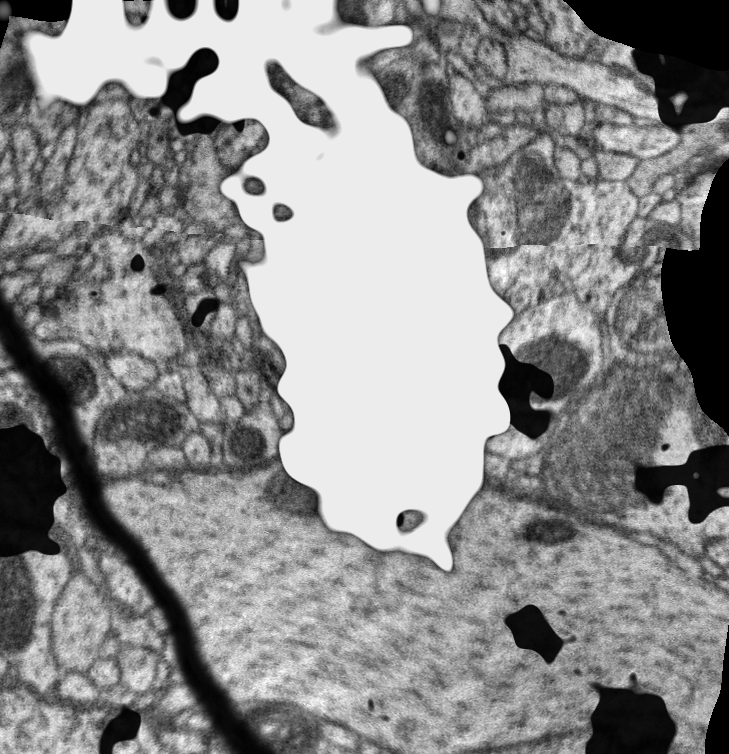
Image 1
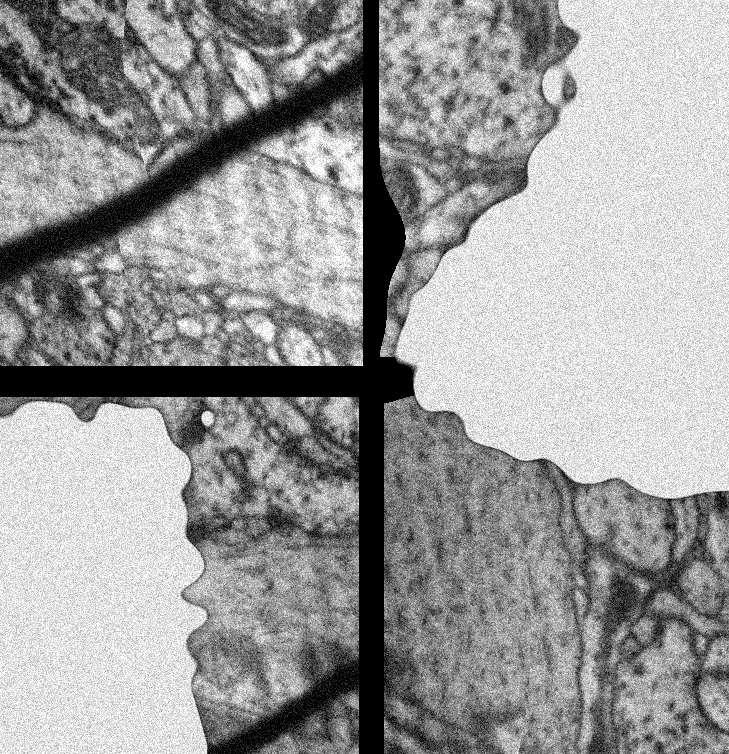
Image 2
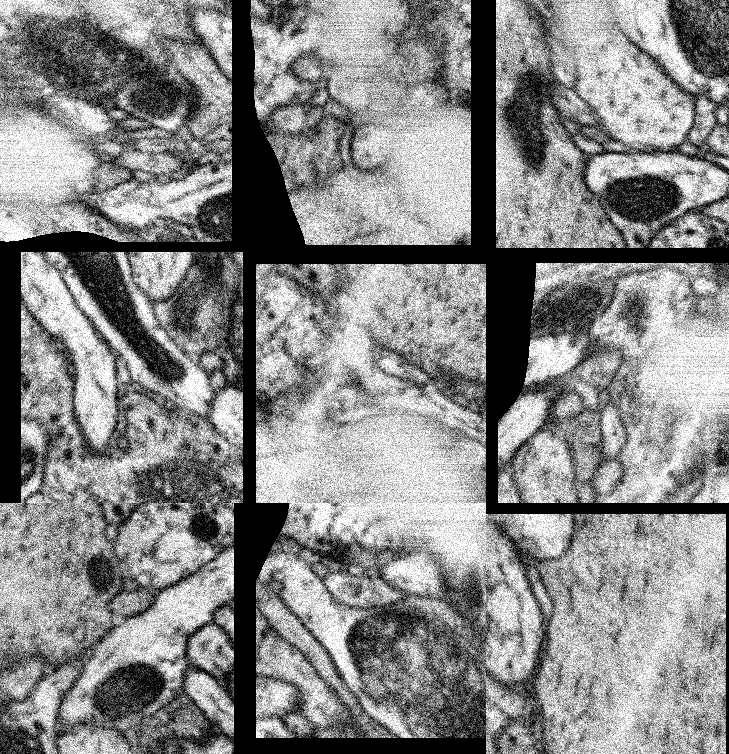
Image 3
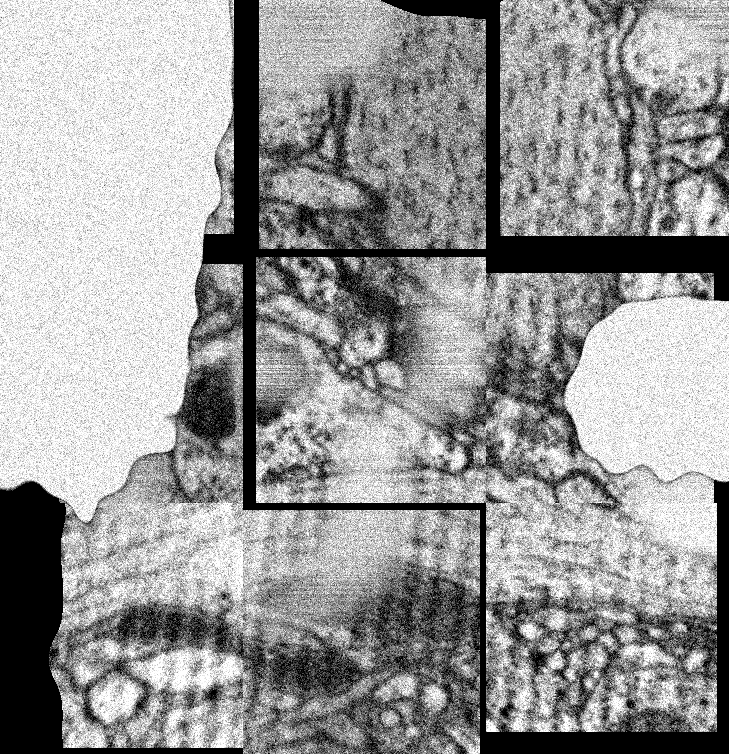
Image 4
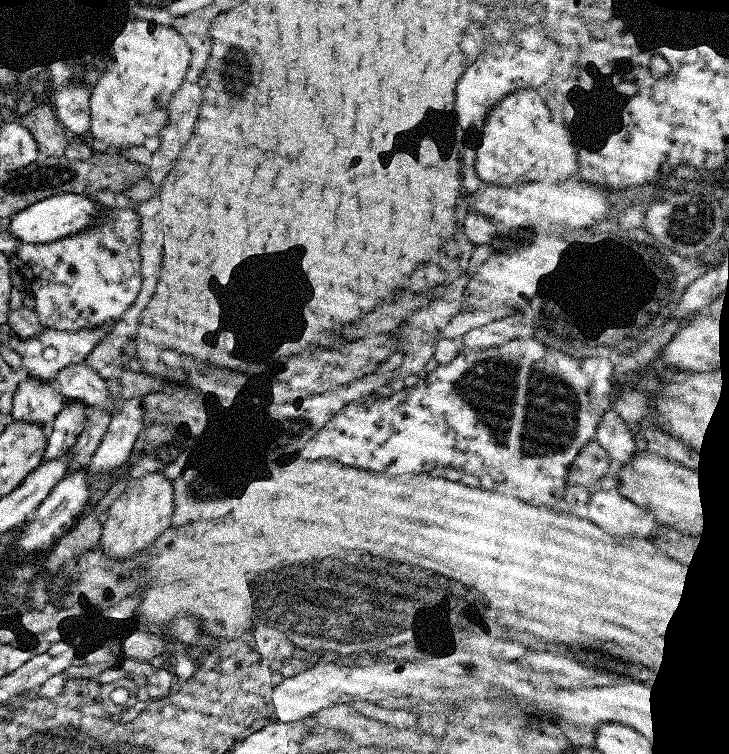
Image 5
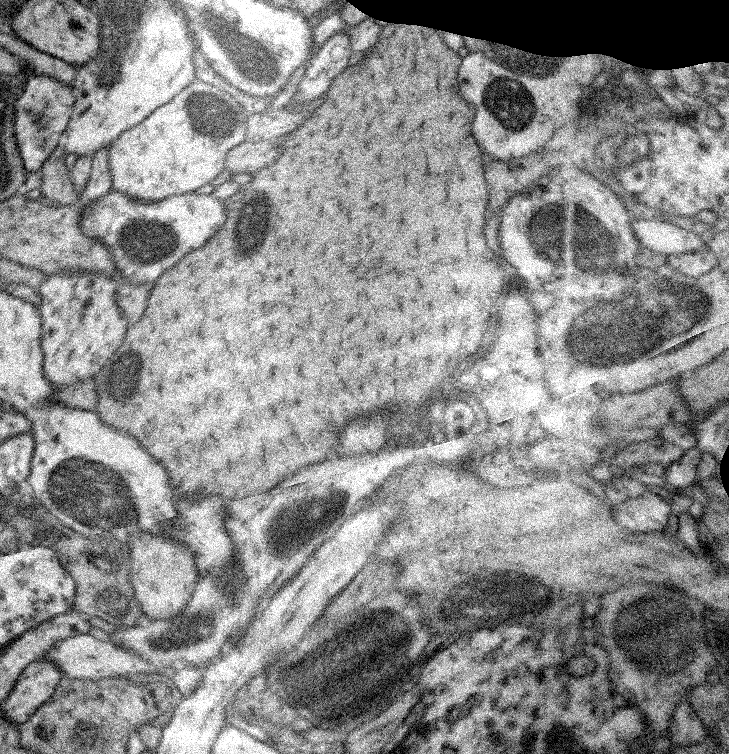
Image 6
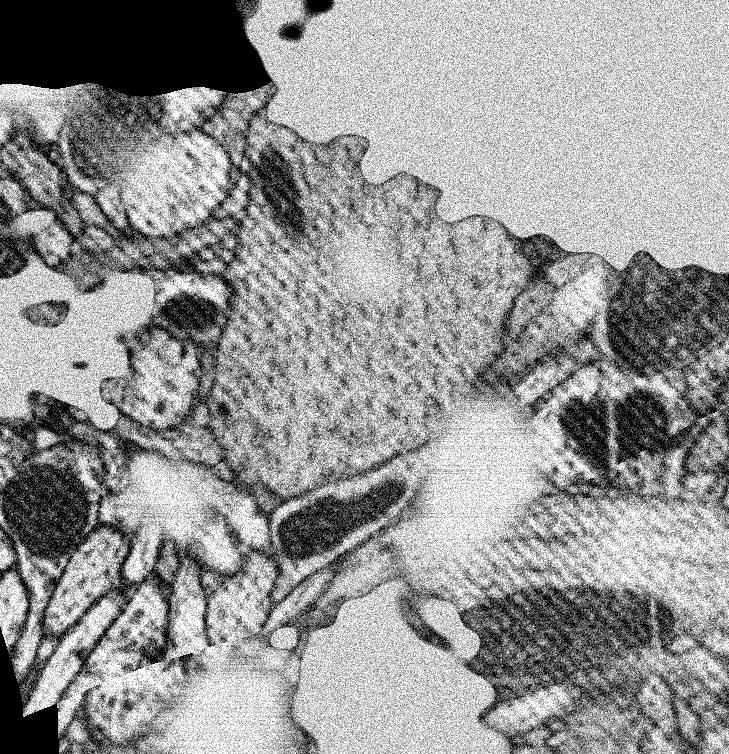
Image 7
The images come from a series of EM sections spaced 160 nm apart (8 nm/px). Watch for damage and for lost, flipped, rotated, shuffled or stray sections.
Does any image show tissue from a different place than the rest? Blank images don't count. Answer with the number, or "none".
1

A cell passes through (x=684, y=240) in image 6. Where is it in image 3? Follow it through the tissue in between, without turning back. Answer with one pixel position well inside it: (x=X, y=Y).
(x=419, y=572)

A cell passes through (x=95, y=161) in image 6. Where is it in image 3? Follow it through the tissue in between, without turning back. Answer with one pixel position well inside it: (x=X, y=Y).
(x=705, y=121)

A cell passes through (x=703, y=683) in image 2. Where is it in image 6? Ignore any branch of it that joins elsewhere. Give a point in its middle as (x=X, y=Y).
(x=151, y=238)

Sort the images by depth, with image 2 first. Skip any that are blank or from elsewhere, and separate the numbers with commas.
2, 4, 5, 7, 3, 6

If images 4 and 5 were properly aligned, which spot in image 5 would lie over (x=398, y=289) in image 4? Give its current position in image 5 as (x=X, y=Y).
(x=384, y=285)

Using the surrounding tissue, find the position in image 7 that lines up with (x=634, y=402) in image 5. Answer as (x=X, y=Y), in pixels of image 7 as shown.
(x=724, y=398)

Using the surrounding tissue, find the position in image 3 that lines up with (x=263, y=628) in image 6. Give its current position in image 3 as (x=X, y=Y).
(x=61, y=291)

